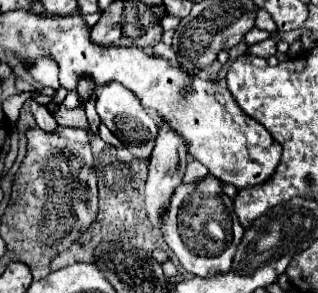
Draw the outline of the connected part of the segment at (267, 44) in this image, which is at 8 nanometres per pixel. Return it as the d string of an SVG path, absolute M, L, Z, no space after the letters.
M268 38L268 40L262 40L258 44L252 44L252 46L248 46L248 52L252 56L262 56L262 58L274 56L276 54L276 38Z

